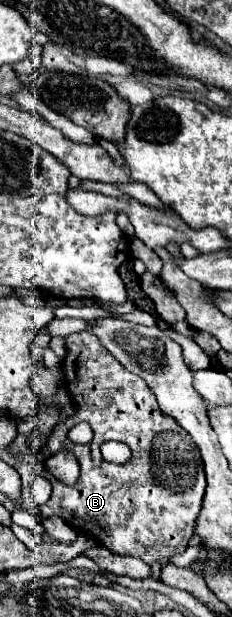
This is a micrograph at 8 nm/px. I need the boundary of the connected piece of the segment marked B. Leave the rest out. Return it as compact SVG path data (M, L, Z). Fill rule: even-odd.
M81 331L81 333L71 333L65 337L65 347L67 347L67 355L61 361L63 373L65 373L65 385L69 389L69 395L77 407L75 419L77 421L87 421L93 427L93 441L87 445L75 445L73 441L69 441L67 431L71 429L71 419L63 421L61 425L57 425L51 435L47 437L45 447L39 453L51 455L57 453L61 449L73 451L77 455L77 461L81 465L81 473L79 479L73 487L61 483L59 479L51 477L45 471L45 459L39 457L37 463L37 473L45 479L49 479L49 483L53 485L53 493L51 499L45 505L29 505L27 511L33 513L35 517L61 517L69 527L73 527L73 531L77 535L85 535L91 537L97 545L107 547L109 551L121 555L121 557L135 557L145 561L147 565L151 563L165 563L169 557L179 555L187 549L189 539L191 539L191 531L193 531L193 521L197 519L197 513L201 509L201 499L205 493L205 473L203 473L203 461L199 457L199 449L195 445L195 441L191 439L191 435L179 427L179 423L165 415L159 409L159 403L155 399L155 393L147 387L147 383L129 373L107 349L105 345L99 341L99 337L91 331ZM105 439L117 439L129 445L131 449L131 459L125 465L113 465L107 463L101 457L99 445Z

